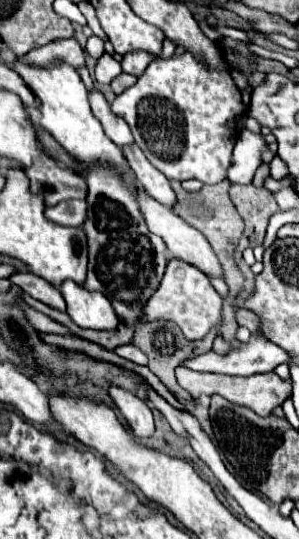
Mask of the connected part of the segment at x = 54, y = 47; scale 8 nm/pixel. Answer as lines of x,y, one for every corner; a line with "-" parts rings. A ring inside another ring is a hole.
75,38
53,40
53,42
49,42
41,48
35,48
23,56
25,62
31,62
35,66
49,66
49,62
53,62
57,58
71,64
73,68
81,68
85,62
83,60
83,48
79,46
79,42

